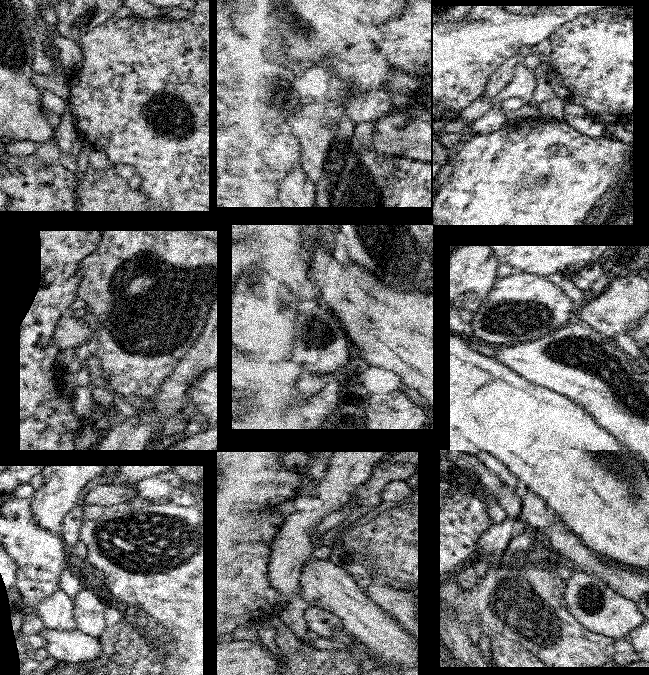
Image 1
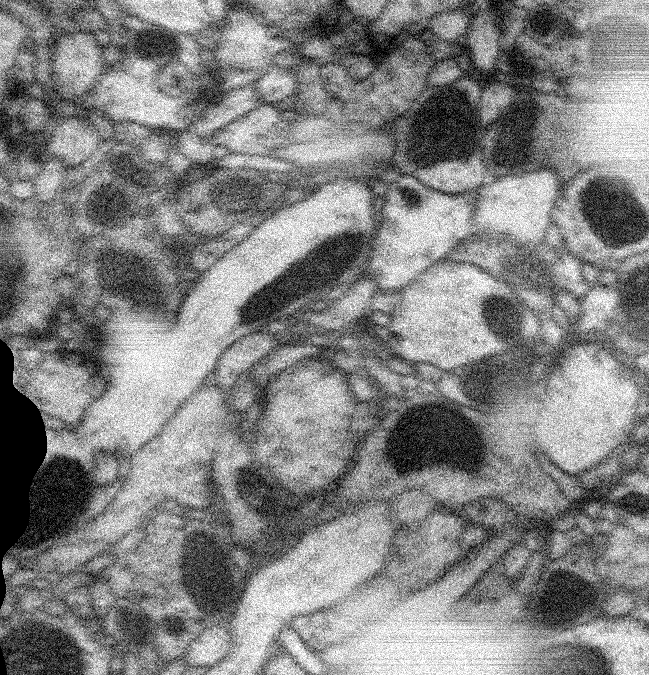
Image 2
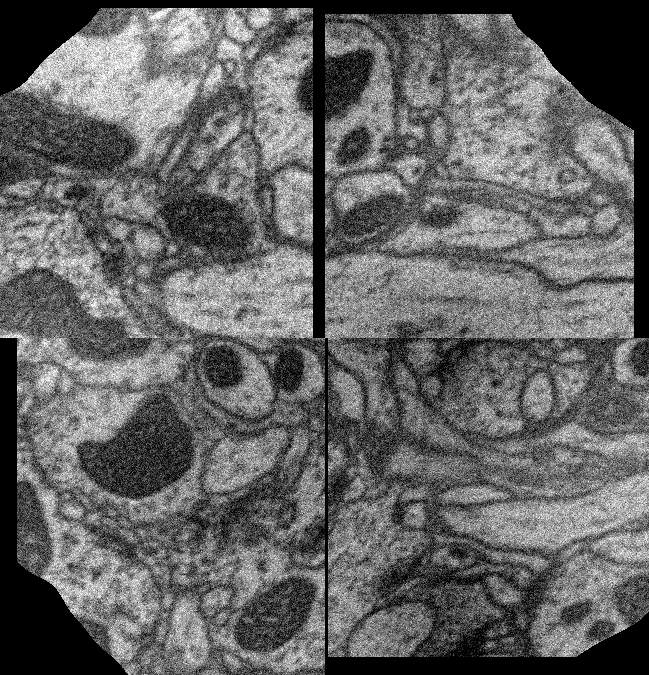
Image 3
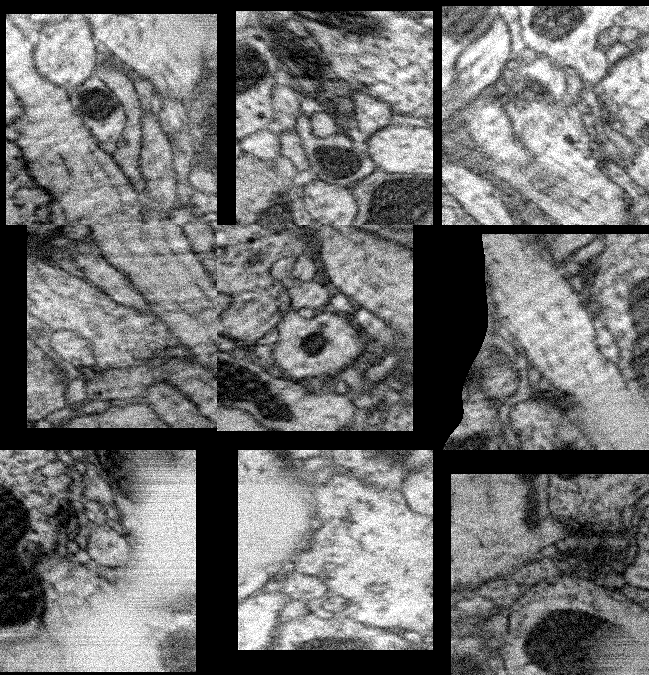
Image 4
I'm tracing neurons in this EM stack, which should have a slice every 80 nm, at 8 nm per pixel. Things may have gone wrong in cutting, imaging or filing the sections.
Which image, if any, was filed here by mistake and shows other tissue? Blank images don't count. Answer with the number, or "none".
2

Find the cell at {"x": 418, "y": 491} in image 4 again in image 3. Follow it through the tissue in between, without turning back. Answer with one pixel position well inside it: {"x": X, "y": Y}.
{"x": 236, "y": 461}

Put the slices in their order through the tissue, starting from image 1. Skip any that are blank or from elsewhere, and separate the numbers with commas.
1, 3, 4

